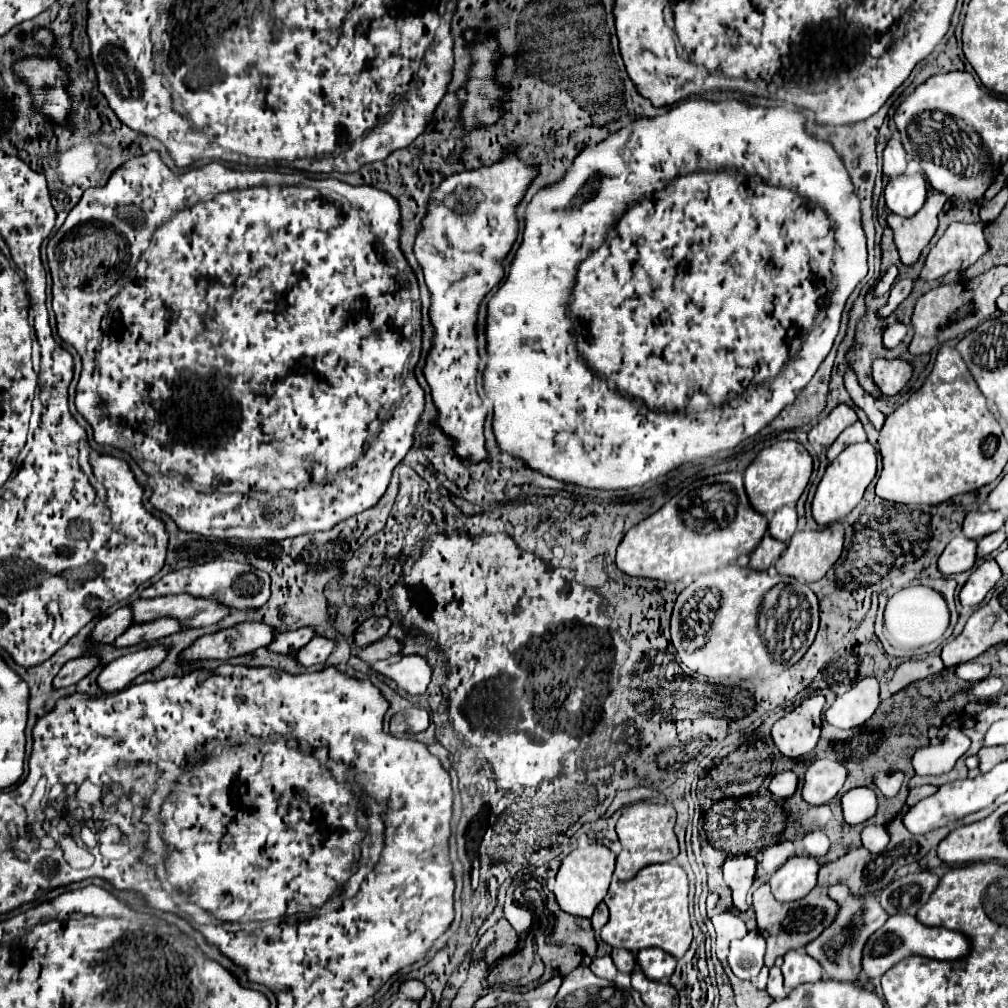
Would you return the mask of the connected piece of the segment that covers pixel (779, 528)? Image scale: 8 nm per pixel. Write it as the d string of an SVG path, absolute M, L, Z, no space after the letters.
M780 507L780 511L776 511L772 517L770 517L770 527L768 527L768 533L778 539L778 541L784 541L788 543L790 537L794 535L796 531L796 509L794 507Z

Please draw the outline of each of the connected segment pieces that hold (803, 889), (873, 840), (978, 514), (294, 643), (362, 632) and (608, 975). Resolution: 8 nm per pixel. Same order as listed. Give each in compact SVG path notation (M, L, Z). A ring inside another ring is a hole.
M790 857L768 881L772 895L782 903L802 899L816 885L818 869L820 865L814 857Z
M868 823L862 831L862 845L872 851L872 853L880 853L884 851L884 847L888 845L888 831L884 825L874 825L874 823Z
M972 511L962 523L962 533L968 539L982 539L988 533L1002 529L1004 513L1000 511Z
M308 627L278 633L276 639L272 639L272 643L266 649L272 651L272 653L290 653L290 651L296 651L296 649L304 647L312 637L314 637L314 631L308 629Z
M370 617L354 631L354 643L358 647L366 647L378 639L382 639L390 629L390 621L386 617Z
M606 955L606 957L596 957L592 963L590 963L590 969L594 975L598 977L604 977L604 979L614 979L618 975L618 969L616 965L612 963L612 959Z

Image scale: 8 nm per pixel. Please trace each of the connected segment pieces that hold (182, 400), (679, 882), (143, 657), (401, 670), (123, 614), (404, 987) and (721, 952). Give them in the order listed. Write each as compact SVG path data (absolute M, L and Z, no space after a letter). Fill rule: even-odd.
M158 151L128 159L110 175L106 185L86 189L80 201L72 207L64 225L48 241L48 265L52 275L52 309L56 315L58 335L82 357L76 409L92 425L94 441L98 445L118 447L122 441L122 449L132 453L154 485L150 503L158 511L166 513L178 529L220 539L282 541L332 529L336 523L374 507L386 493L394 467L406 457L414 443L416 423L424 411L424 391L414 377L414 367L420 357L422 329L420 321L412 319L412 295L408 283L402 281L402 271L398 269L398 261L402 261L400 217L398 201L390 193L372 185L354 187L338 179L308 179L302 173L234 171L216 161L184 173L174 173L164 165ZM66 267L76 267L78 277L74 277L74 269ZM98 345L96 393L96 381L92 375L94 351ZM160 375L166 379L164 383L160 383ZM100 399L108 415L100 407Z
M676 861L654 863L638 871L630 881L614 879L606 895L610 919L600 937L610 947L622 947L638 953L646 947L658 947L680 959L692 943L692 925L688 913L688 877Z
M152 645L142 651L128 653L124 657L118 657L116 661L108 663L102 669L102 673L98 675L96 683L106 693L120 691L126 685L130 685L134 681L134 677L138 677L140 673L146 673L152 667L156 667L158 663L162 663L164 657L166 657L166 649L160 645Z
M392 655L372 663L370 669L396 681L396 685L410 695L422 695L432 675L428 661L420 655Z
M120 607L120 609L116 609L114 613L102 617L102 619L94 625L88 641L90 641L90 643L114 643L114 639L116 639L120 633L124 633L130 623L132 623L132 613L130 613L130 609L128 609L128 607Z
M406 979L406 981L400 983L400 993L406 995L408 999L420 1001L420 999L424 997L424 993L426 993L426 987L424 987L424 983L418 981L418 979Z
M731 912L720 913L711 918L715 932L716 932L716 945L715 951L718 953L718 959L720 959L726 975L730 980L730 975L733 973L730 970L726 959L726 951L730 941L733 939L742 939L744 935L748 933L746 924L738 915L734 915Z

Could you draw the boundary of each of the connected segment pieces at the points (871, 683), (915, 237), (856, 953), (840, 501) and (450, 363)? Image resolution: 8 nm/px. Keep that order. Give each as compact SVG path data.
M866 677L855 682L850 691L840 695L824 713L826 721L838 729L854 729L864 725L880 705L878 681Z
M930 193L924 207L914 217L898 217L890 215L888 225L894 231L894 241L900 253L900 261L904 265L914 265L928 245L938 227L938 215L948 199L940 193Z
M832 887L830 897L840 903L840 913L838 913L836 921L828 929L824 929L824 933L818 939L808 943L806 953L812 955L822 965L822 969L826 971L826 975L830 979L856 981L862 947L864 947L866 939L886 923L888 913L880 907L878 899L860 899L860 897L852 895L848 891L848 887Z
M856 443L848 445L828 467L826 473L816 489L812 501L812 515L818 525L830 525L844 519L862 499L868 483L876 475L876 451L870 443Z
M508 157L492 167L448 177L432 193L422 231L414 243L416 259L420 267L424 265L422 271L430 289L430 321L436 327L424 377L438 407L438 425L454 439L454 449L464 465L486 459L482 433L486 407L476 393L476 369L480 361L474 333L476 313L480 299L484 299L504 275L500 259L508 255L516 241L514 235L518 235L518 221L514 221L516 205L534 177L536 171L516 157Z

